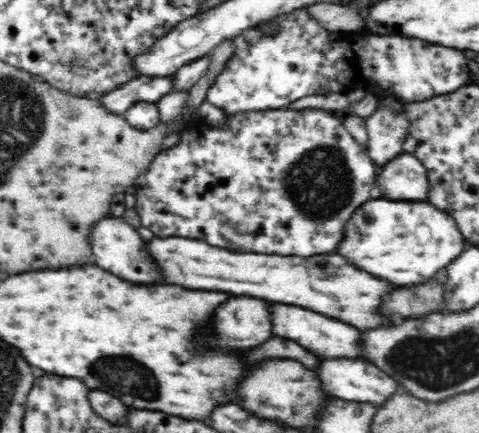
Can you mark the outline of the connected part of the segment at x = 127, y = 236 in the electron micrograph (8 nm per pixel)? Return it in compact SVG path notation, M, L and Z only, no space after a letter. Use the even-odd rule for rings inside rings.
M112 216L98 222L96 228L93 229L93 240L93 251L98 256L98 266L102 266L104 270L110 270L124 280L140 282L140 284L166 284L168 282L166 272L160 266L160 262L154 258L154 254L150 252L148 242L140 236L136 227L128 224L123 218Z

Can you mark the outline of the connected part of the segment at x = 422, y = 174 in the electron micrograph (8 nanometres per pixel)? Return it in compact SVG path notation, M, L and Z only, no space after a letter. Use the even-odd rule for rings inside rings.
M402 151L378 166L377 187L384 198L399 201L428 201L430 179L428 169L414 153Z

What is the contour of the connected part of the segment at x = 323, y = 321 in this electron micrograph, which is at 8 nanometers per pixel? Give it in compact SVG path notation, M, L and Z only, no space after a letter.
M268 302L266 304L268 320L270 320L270 334L278 338L292 338L298 340L302 346L314 346L326 356L354 356L354 342L356 342L356 328L348 326L340 320L326 318L324 314L318 314L314 310L294 306L294 304L282 304L282 302Z

